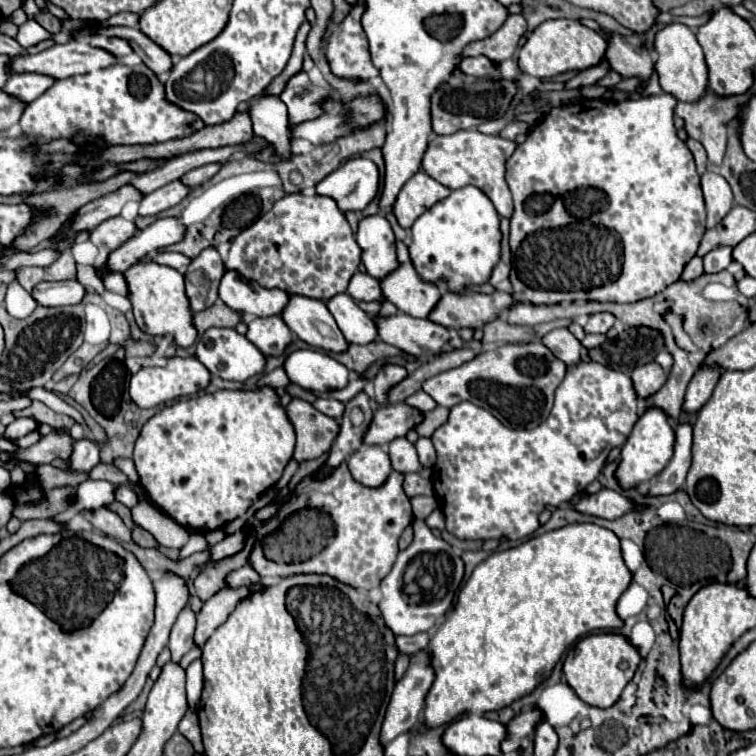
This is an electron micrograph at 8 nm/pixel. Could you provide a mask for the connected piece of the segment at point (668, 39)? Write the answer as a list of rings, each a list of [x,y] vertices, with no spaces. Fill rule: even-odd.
[[[671,22],[655,34],[655,52],[659,54],[655,60],[655,72],[659,76],[659,84],[667,94],[673,94],[677,100],[695,102],[707,88],[707,70],[703,50],[693,34],[693,30],[685,24]]]

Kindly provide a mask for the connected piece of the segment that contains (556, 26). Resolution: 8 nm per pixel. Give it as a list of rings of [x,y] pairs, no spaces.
[[[569,18],[547,20],[527,36],[525,46],[519,50],[519,68],[535,78],[551,78],[563,72],[585,70],[595,66],[605,58],[605,50],[607,50],[605,40],[591,28],[579,24],[577,20]]]

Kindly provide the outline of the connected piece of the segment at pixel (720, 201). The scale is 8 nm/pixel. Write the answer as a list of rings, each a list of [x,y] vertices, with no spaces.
[[[705,172],[701,176],[701,188],[707,208],[707,228],[713,228],[733,208],[733,192],[727,180],[715,172]]]

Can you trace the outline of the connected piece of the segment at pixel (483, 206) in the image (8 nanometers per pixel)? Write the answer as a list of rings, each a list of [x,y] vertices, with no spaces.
[[[475,186],[453,190],[449,198],[437,202],[417,218],[411,228],[413,242],[409,246],[415,270],[427,282],[447,286],[453,292],[465,292],[467,284],[483,284],[489,280],[489,270],[497,264],[501,254],[499,214],[491,200]]]

